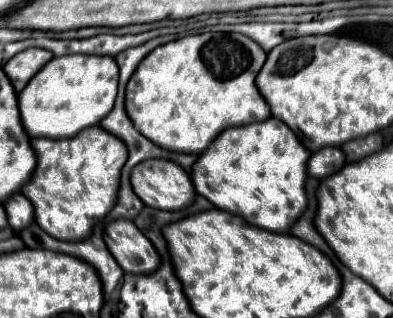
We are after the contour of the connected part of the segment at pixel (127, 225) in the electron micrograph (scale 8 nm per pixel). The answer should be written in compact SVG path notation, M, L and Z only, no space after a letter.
M118 219L104 229L104 239L118 265L134 275L148 275L160 267L156 247L140 229L126 219Z

